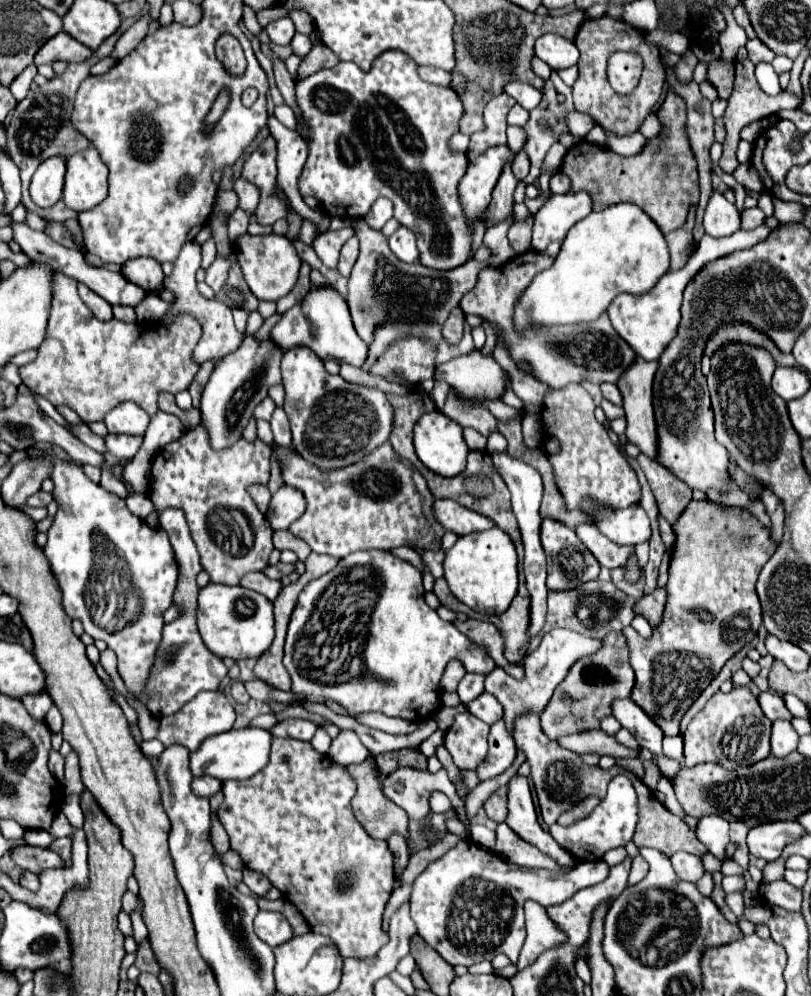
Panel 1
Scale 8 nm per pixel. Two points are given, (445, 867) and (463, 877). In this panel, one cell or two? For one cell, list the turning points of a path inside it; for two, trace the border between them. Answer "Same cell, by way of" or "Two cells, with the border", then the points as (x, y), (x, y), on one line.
Same cell, by way of (454, 874)

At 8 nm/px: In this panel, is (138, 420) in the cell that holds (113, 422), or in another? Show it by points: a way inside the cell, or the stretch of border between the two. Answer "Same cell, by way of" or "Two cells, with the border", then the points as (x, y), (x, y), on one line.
Same cell, by way of (126, 414)

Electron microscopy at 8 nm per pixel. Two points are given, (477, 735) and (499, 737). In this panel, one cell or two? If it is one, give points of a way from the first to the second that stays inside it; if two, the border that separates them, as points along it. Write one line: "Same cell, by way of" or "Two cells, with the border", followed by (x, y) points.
Two cells, with the border (475, 770), (482, 763), (482, 760), (486, 759), (489, 750), (489, 725)

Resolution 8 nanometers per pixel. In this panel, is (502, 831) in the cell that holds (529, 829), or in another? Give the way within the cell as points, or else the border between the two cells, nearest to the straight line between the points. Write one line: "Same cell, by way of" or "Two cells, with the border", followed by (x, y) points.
Two cells, with the border (506, 821), (506, 824), (522, 840), (532, 844), (540, 852), (553, 858), (554, 862), (557, 862), (566, 870)

